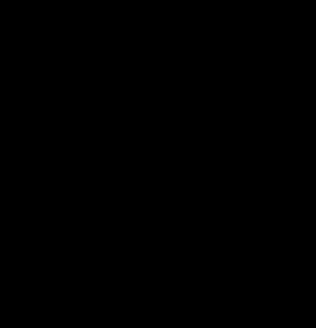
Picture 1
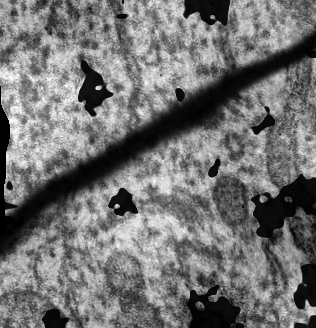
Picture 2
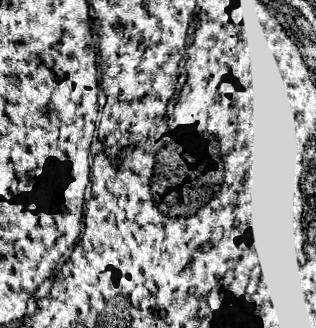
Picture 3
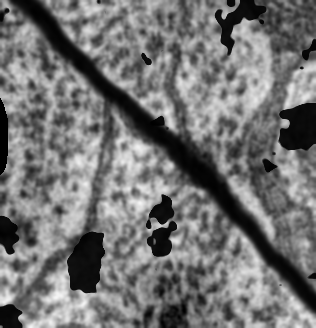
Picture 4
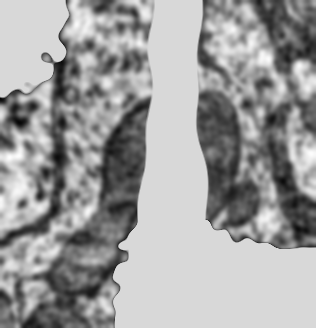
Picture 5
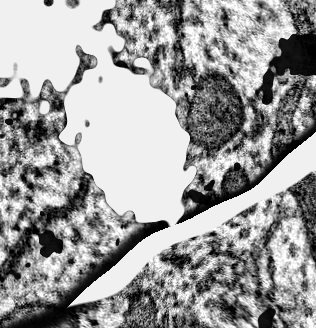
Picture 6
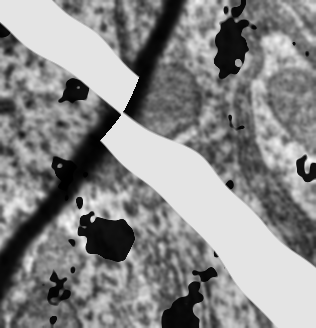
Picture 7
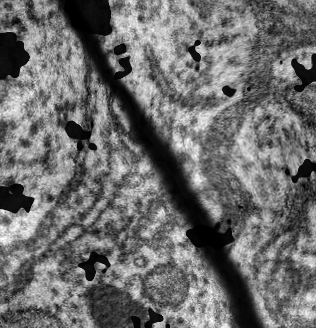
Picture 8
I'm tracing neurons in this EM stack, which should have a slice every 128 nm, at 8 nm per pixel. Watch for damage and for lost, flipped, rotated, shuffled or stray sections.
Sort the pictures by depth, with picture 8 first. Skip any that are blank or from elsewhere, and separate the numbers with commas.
8, 4, 2, 6, 3, 7, 5

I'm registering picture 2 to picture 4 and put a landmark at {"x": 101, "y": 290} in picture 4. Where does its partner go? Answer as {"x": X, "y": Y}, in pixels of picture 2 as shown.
{"x": 60, "y": 269}

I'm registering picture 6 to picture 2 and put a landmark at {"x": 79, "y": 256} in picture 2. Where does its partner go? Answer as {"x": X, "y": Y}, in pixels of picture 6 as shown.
{"x": 88, "y": 263}

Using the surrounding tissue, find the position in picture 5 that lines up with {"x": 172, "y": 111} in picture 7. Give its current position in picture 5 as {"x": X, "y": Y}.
{"x": 225, "y": 148}

